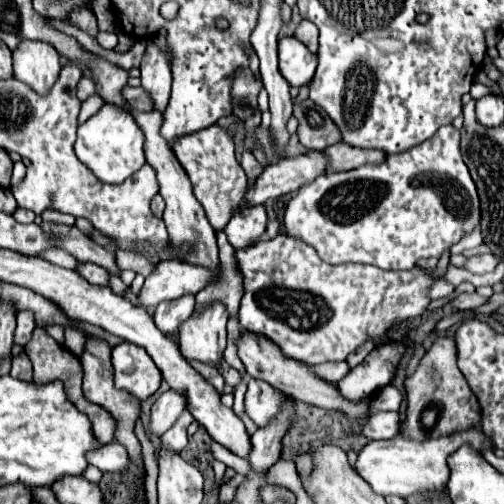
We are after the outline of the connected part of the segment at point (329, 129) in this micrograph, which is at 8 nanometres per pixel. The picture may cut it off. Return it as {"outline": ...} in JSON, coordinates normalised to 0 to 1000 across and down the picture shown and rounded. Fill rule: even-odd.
{"outline":[[[615,194],[583,202],[583,234],[591,238],[591,274],[603,294],[639,302],[647,290],[675,282],[663,242]]]}

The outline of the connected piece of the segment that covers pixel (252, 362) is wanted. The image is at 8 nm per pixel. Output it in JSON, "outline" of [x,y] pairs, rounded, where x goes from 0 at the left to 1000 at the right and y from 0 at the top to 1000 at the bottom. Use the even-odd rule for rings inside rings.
{"outline":[[[484,663],[472,675],[472,706],[480,714],[480,722],[488,726],[488,738],[500,750],[524,750],[524,758],[532,758],[536,766],[552,770],[556,778],[563,778],[567,786],[579,786],[587,794],[603,794],[611,802],[635,806],[635,810],[663,810],[663,813],[679,813],[687,817],[694,829],[718,829],[730,821],[730,802],[726,798],[687,798],[687,790],[679,790],[667,770],[659,762],[639,758],[635,750],[623,750],[623,742],[615,742],[615,726],[567,710],[556,690],[532,675],[528,667],[508,667],[508,663]]]}

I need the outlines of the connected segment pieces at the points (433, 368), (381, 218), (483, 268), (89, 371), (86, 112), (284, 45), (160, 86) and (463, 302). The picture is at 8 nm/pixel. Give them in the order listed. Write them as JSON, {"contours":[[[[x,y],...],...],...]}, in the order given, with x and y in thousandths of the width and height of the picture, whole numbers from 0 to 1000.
{"contours":[[[[873,667],[857,690],[833,714],[829,734],[802,754],[806,770],[806,833],[794,841],[794,865],[810,873],[853,873],[901,861],[905,853],[925,853],[952,837],[952,806],[937,774],[929,770],[917,738],[905,726],[901,671]]],[[[877,250],[877,258],[869,258],[869,266],[861,266],[845,282],[821,290],[821,298],[810,298],[806,306],[778,306],[774,313],[766,313],[750,329],[718,329],[714,337],[694,337],[694,341],[679,341],[679,345],[647,341],[647,345],[631,349],[627,357],[595,369],[591,385],[571,401],[567,425],[563,425],[563,460],[571,468],[591,472],[591,476],[615,484],[619,492],[627,492],[627,500],[635,504],[635,512],[643,520],[651,520],[651,524],[710,520],[710,524],[738,524],[738,528],[750,528],[758,536],[813,536],[813,532],[821,532],[821,524],[833,512],[873,512],[889,492],[897,492],[905,480],[913,480],[948,444],[952,444],[952,397],[948,397],[944,369],[940,369],[940,361],[933,353],[933,341],[929,341],[929,333],[925,333],[925,325],[917,317],[913,262],[901,250]]],[[[952,504],[952,508],[937,508],[925,532],[940,544],[964,544],[964,540],[976,540],[984,524],[988,524],[988,512],[980,504]]],[[[194,675],[194,679],[179,679],[179,687],[167,690],[167,702],[159,706],[159,722],[167,730],[167,786],[171,794],[187,798],[187,802],[198,802],[206,813],[214,813],[222,821],[222,829],[230,833],[230,853],[226,853],[226,873],[234,881],[242,881],[254,897],[254,909],[262,921],[274,925],[278,940],[286,944],[286,913],[282,913],[282,885],[278,885],[278,873],[270,869],[266,861],[266,845],[270,845],[270,833],[278,829],[278,794],[266,790],[262,782],[254,782],[250,774],[234,774],[226,766],[226,730],[222,730],[222,718],[218,718],[218,687],[206,679],[206,675]]],[[[194,187],[179,190],[175,198],[163,202],[163,218],[159,218],[159,230],[155,230],[155,246],[167,246],[179,230],[187,230],[194,218],[202,214],[202,194]]],[[[583,71],[552,79],[556,143],[575,171],[611,167],[627,139],[627,111]]],[[[298,87],[290,95],[278,143],[282,143],[282,151],[278,151],[282,175],[302,194],[306,218],[325,222],[333,210],[333,198],[337,198],[341,147],[337,147],[337,127],[333,127],[329,111],[310,95],[310,87]]],[[[937,579],[937,583],[909,583],[909,587],[893,599],[893,607],[897,607],[901,615],[933,615],[933,611],[956,607],[960,599],[968,599],[968,595],[956,591],[952,583],[944,583],[944,579]]]]}

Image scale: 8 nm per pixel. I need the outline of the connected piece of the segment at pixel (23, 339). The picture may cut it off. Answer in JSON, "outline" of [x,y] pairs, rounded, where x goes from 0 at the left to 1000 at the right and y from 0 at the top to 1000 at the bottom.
{"outline":[[[52,619],[36,623],[36,631],[32,631],[28,679],[32,679],[32,683],[40,683],[40,687],[52,687],[52,679],[60,675],[60,667],[63,667],[63,655],[67,655],[67,651],[71,651],[71,643],[67,643],[67,627],[63,627],[63,623],[52,623]]]}

